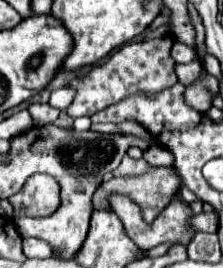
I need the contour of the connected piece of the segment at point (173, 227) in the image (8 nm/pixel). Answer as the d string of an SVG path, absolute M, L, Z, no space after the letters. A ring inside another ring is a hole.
M115 195L115 197L109 197L109 203L111 203L111 209L117 213L117 217L121 219L125 233L141 249L151 249L165 241L187 245L189 239L193 237L193 231L189 231L187 227L187 217L191 215L191 209L189 205L177 201L175 195L153 223L143 221L139 205L135 205L129 197Z

